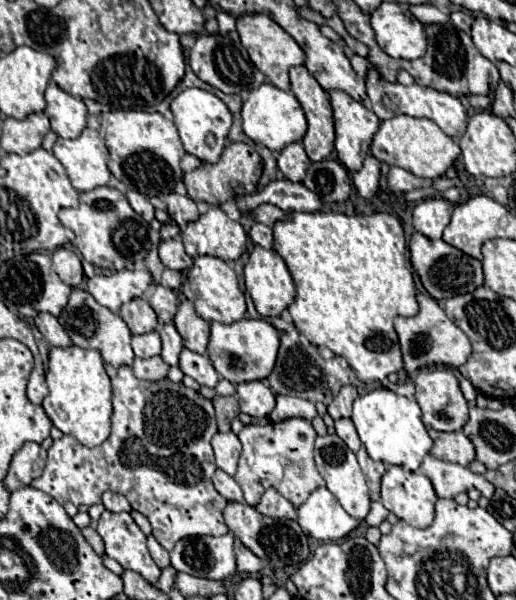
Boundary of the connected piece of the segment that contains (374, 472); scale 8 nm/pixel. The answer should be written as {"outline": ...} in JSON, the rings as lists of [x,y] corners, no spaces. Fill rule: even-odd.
{"outline":[[[361,448],[361,450],[357,452],[357,460],[359,460],[359,464],[361,464],[361,470],[363,470],[367,482],[369,482],[373,500],[379,500],[379,482],[381,482],[381,476],[383,476],[383,472],[385,472],[385,466],[383,466],[381,462],[373,462],[373,460],[369,458],[369,454],[367,454],[365,448]]]}

